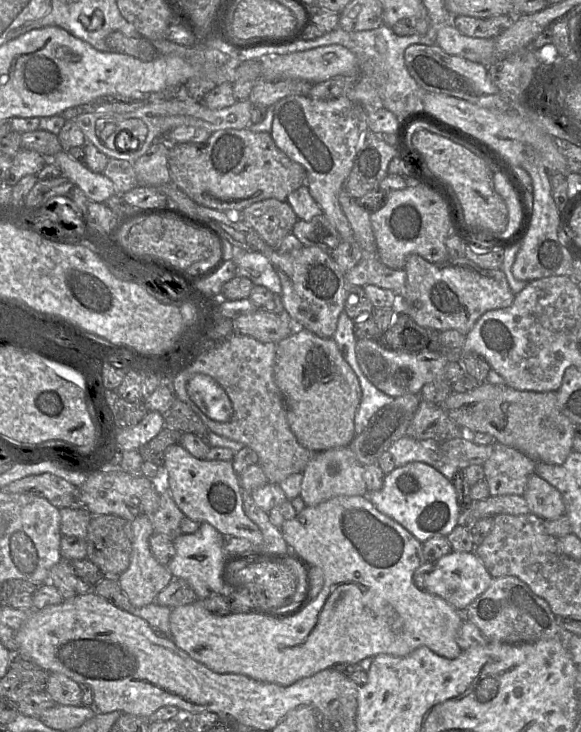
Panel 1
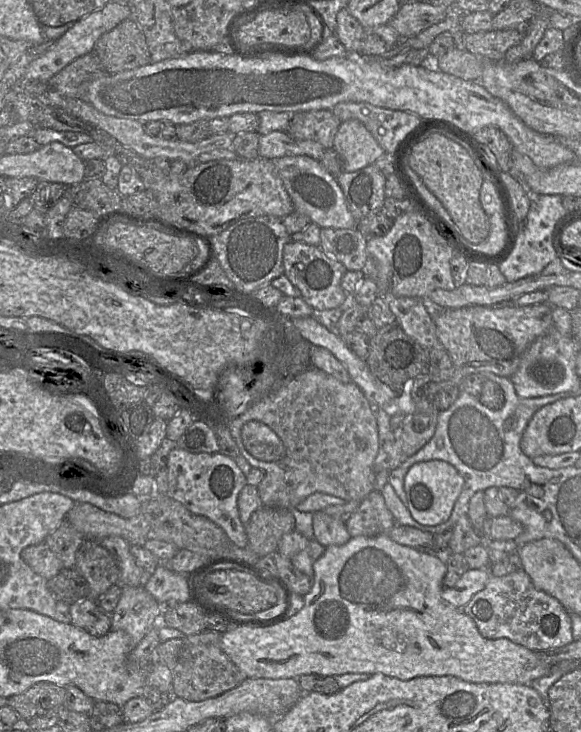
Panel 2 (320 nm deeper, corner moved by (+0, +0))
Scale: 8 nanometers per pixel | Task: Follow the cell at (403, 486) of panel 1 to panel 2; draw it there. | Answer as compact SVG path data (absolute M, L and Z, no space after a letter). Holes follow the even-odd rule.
M444 460L418 462L411 466L404 480L407 508L418 523L436 526L450 518L463 487L463 477L450 463Z

